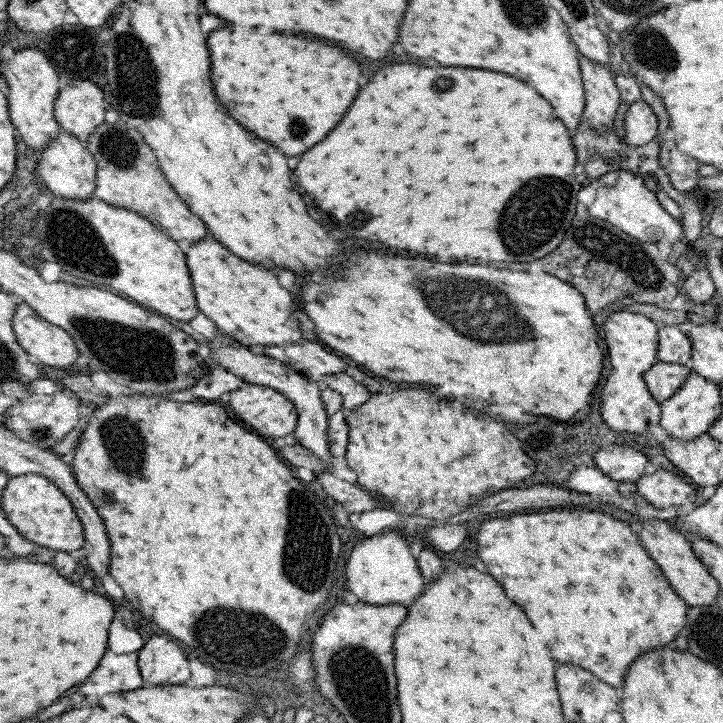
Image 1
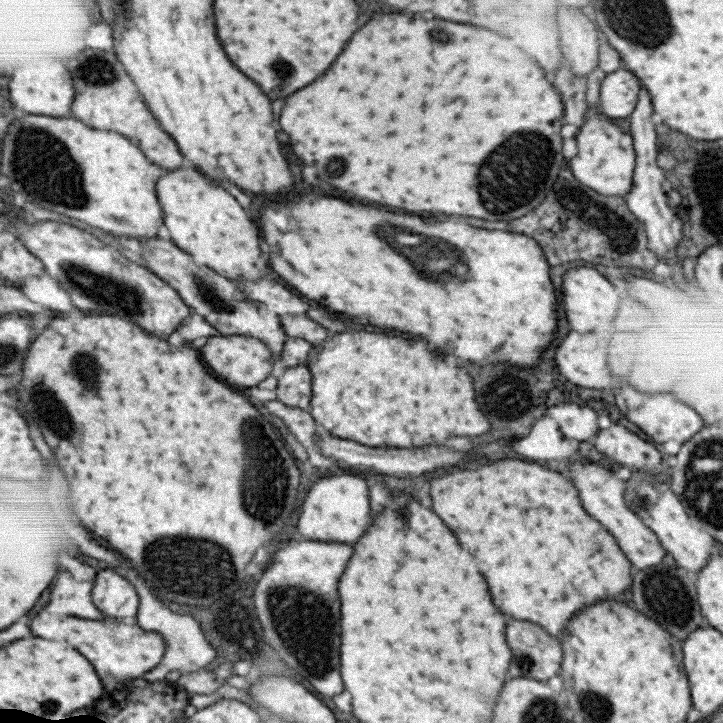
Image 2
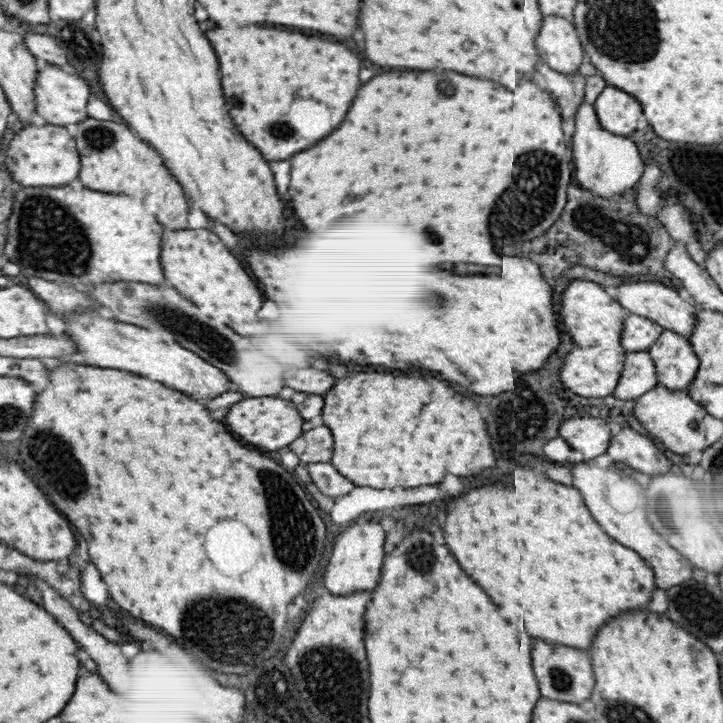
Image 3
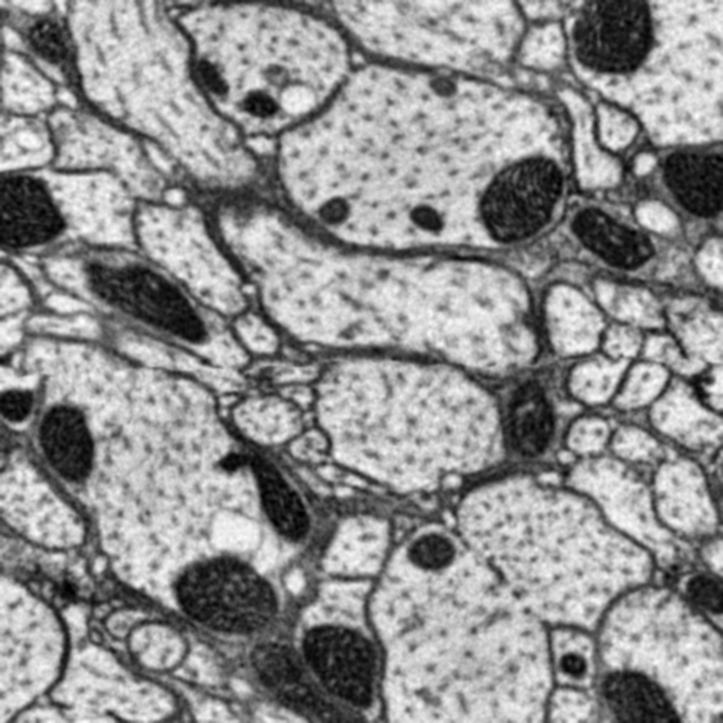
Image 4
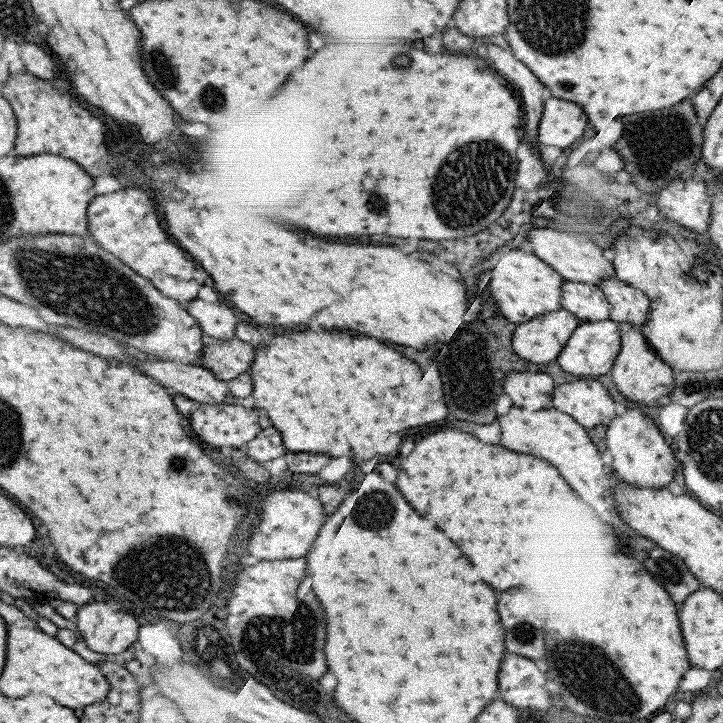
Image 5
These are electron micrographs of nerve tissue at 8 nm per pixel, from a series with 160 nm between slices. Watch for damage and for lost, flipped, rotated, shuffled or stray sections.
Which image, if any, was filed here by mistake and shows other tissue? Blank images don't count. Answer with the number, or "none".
none

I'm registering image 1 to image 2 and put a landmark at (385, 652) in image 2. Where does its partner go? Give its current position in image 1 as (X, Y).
(431, 698)

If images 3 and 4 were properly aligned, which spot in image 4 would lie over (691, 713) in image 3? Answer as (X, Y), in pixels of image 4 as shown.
(706, 699)

